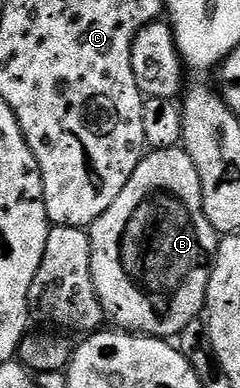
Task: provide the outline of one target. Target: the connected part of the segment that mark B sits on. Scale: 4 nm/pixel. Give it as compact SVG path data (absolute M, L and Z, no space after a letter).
M179 146L169 148L168 150L147 151L143 155L142 161L136 166L132 178L128 178L128 186L116 194L116 202L100 214L100 218L89 225L90 233L90 266L92 268L92 282L98 295L98 301L102 307L103 313L108 317L115 329L125 330L127 332L140 332L143 336L161 336L163 338L177 338L188 326L188 322L199 319L206 303L206 287L210 281L210 270L212 267L212 257L218 250L220 243L219 233L215 232L214 227L208 222L204 214L204 202L200 194L200 174L196 174L196 166L192 158L186 152L185 148Z

